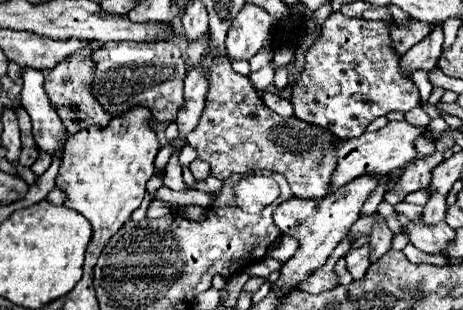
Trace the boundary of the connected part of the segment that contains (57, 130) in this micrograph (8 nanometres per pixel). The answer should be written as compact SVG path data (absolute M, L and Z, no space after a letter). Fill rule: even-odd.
M23 68L23 90L21 90L21 106L29 112L33 122L33 138L37 148L53 154L61 148L65 138L65 126L61 118L51 108L51 102L43 90L43 72L35 68Z

